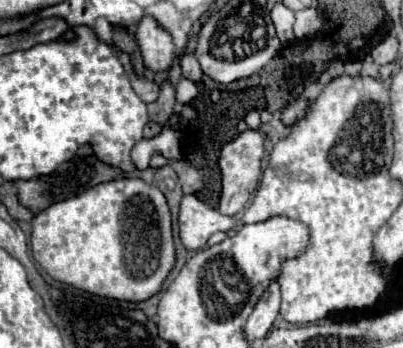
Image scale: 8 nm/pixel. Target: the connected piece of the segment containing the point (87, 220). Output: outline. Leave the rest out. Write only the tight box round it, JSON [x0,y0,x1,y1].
[31,178,175,302]

